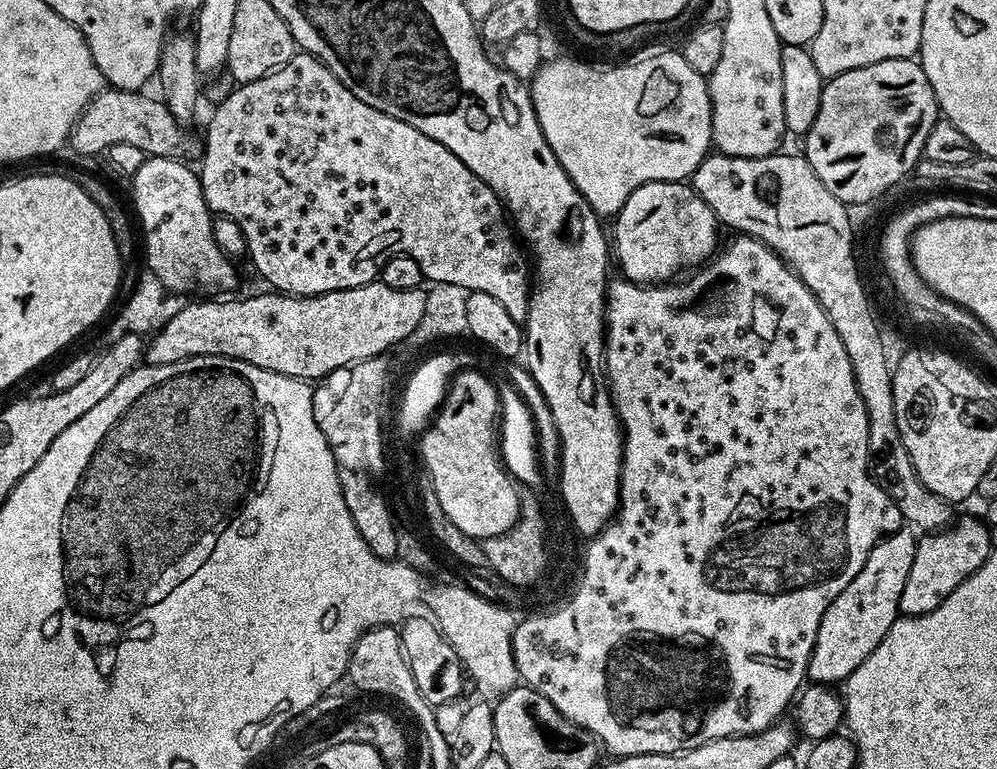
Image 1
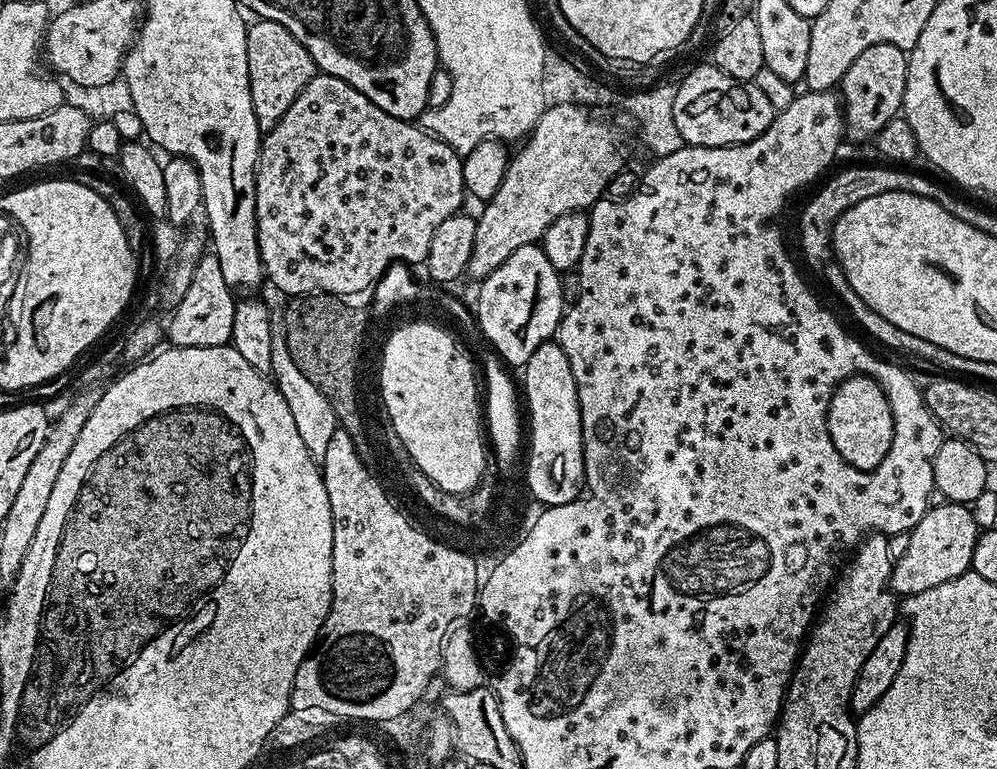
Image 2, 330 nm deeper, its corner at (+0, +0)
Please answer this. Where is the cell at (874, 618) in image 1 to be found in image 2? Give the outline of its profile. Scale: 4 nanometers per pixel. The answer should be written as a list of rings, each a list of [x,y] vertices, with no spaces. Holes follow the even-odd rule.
[[[933,503],[929,507],[928,513],[915,524],[911,532],[907,533],[908,545],[901,552],[899,549],[898,555],[895,557],[890,587],[897,597],[907,598],[922,594],[922,590],[934,590],[934,586],[942,586],[942,582],[950,582],[971,569],[974,558],[974,542],[981,534],[981,529],[977,528],[974,522],[971,507],[967,504],[939,503]]]

